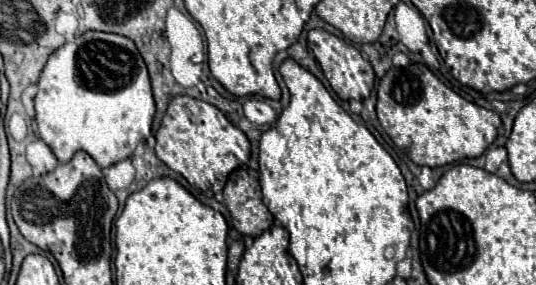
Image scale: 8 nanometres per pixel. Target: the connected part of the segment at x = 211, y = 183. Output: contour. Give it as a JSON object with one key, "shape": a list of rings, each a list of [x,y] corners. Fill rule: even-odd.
{"shape":[[[179,95],[171,101],[155,139],[155,153],[169,169],[181,173],[191,187],[199,189],[207,197],[214,195],[219,202],[223,201],[223,193],[219,191],[223,191],[231,171],[249,161],[249,139],[245,133],[215,105],[189,95]]]}

